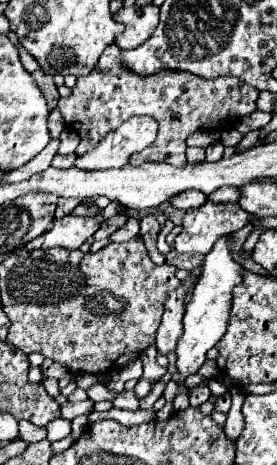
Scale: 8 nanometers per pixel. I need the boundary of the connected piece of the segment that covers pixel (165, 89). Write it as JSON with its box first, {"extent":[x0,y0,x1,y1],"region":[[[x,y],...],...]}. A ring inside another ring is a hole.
{"extent":[59,45,259,165],"region":[[[109,45],[99,57],[95,69],[87,77],[79,77],[69,97],[59,99],[59,111],[67,127],[77,131],[79,145],[75,153],[85,153],[99,143],[109,131],[117,129],[125,119],[135,115],[149,115],[159,123],[157,139],[141,153],[133,155],[131,163],[169,163],[185,165],[185,139],[197,129],[227,129],[233,127],[243,115],[257,109],[255,101],[259,91],[235,77],[203,79],[187,71],[161,71],[149,77],[137,77],[119,63],[121,49]]]}

